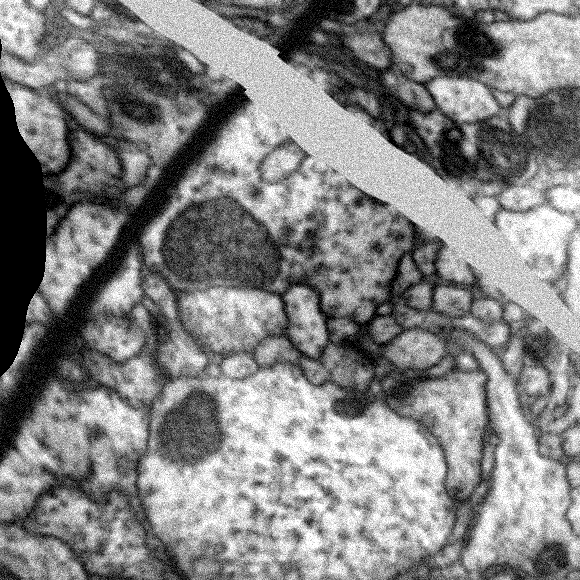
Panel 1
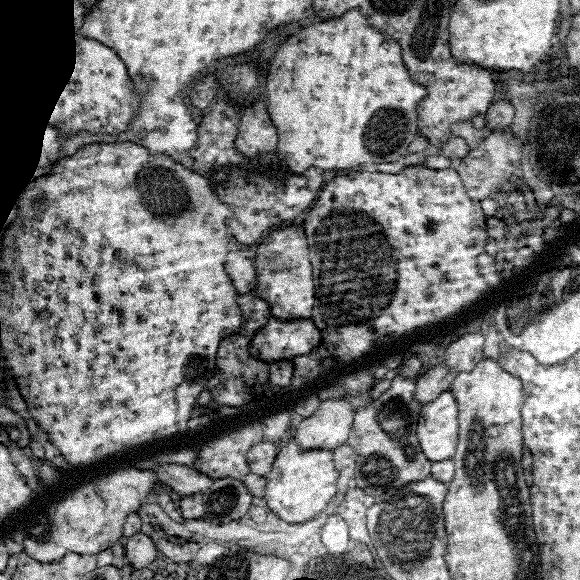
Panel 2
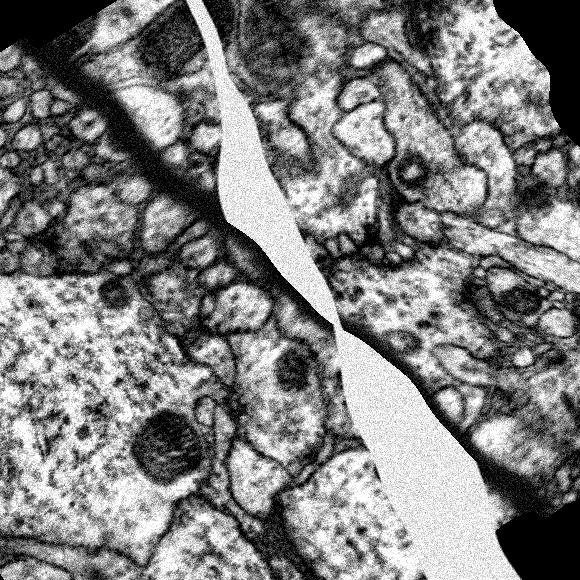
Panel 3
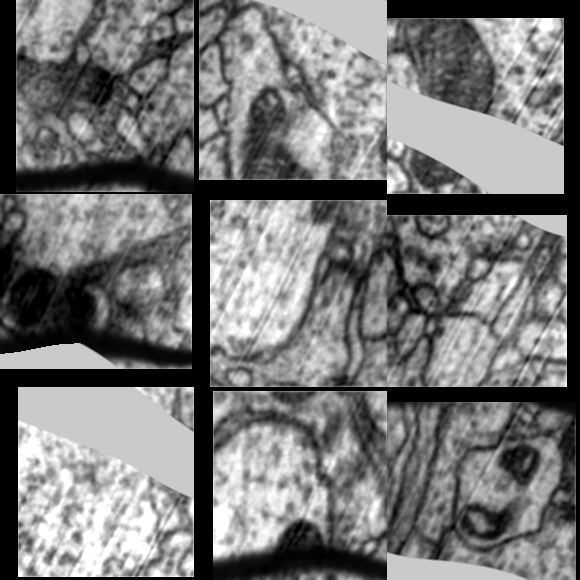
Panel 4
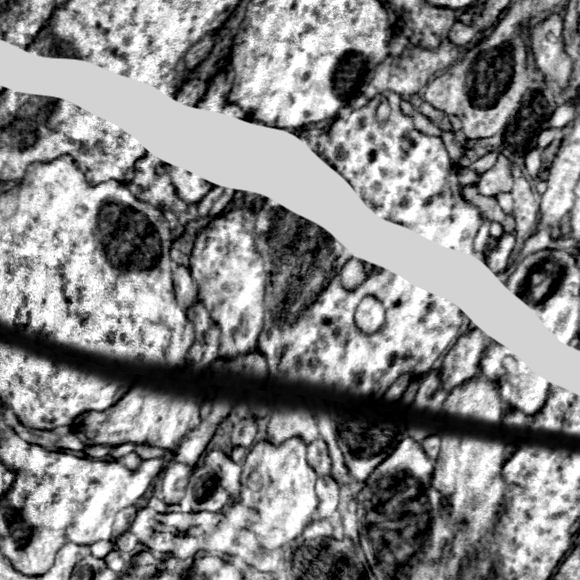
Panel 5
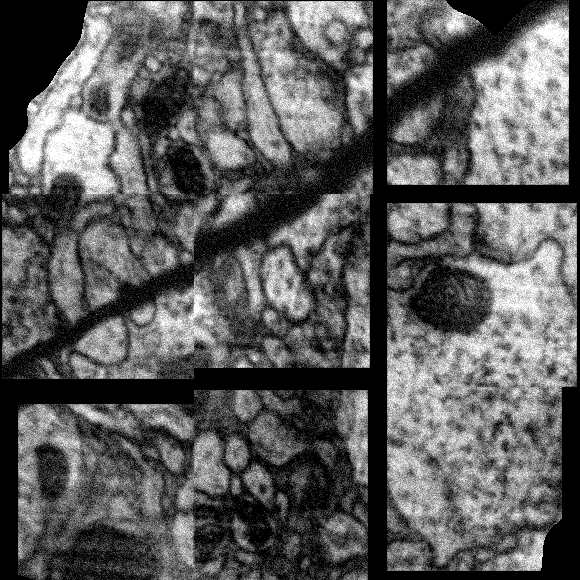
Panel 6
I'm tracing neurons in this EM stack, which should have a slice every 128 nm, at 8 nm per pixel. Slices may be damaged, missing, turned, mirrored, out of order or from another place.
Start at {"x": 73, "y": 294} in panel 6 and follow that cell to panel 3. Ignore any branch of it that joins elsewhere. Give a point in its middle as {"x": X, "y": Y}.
{"x": 477, "y": 141}

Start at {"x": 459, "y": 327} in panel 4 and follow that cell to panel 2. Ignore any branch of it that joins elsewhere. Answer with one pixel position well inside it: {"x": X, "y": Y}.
{"x": 302, "y": 482}

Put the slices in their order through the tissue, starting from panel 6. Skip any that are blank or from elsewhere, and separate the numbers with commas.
6, 3, 5, 1, 2, 4

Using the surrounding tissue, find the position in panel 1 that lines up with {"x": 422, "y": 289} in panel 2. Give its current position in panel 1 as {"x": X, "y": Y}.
{"x": 238, "y": 175}

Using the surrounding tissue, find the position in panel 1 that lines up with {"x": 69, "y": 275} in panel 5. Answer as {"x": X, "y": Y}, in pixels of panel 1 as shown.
{"x": 254, "y": 479}

